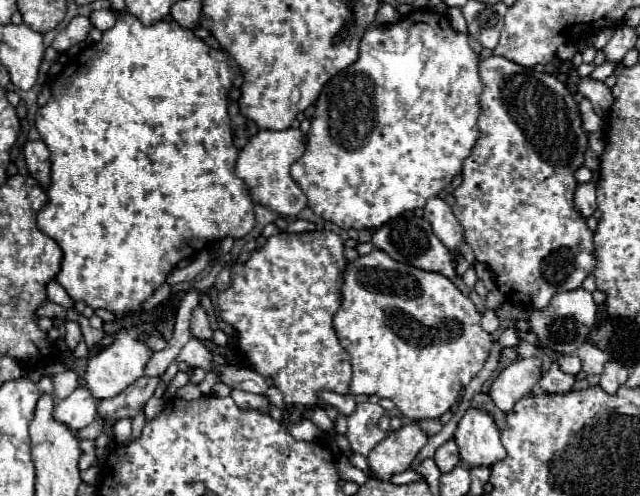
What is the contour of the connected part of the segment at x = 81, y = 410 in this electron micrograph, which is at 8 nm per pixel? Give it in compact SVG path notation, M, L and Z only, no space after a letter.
M79 386L65 400L59 400L53 410L53 418L65 424L69 430L85 428L95 420L95 416L97 416L97 400L83 386Z

